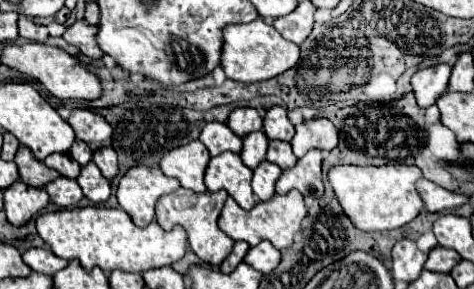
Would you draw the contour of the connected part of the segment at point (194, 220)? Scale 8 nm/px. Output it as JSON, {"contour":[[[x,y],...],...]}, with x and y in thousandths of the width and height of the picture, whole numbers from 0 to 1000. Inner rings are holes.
{"contour":[[[378,651],[365,671],[357,671],[357,678],[348,678],[348,685],[340,685],[331,699],[327,761],[331,761],[331,775],[340,775],[344,796],[365,796],[369,782],[382,782],[395,803],[395,817],[399,817],[403,865],[424,893],[424,907],[445,913],[445,920],[466,920],[466,907],[483,886],[483,872],[492,865],[492,844],[496,844],[458,782],[458,754],[466,740],[466,720],[470,720],[475,692],[479,692],[479,664],[475,657],[416,671],[407,657]]]}

